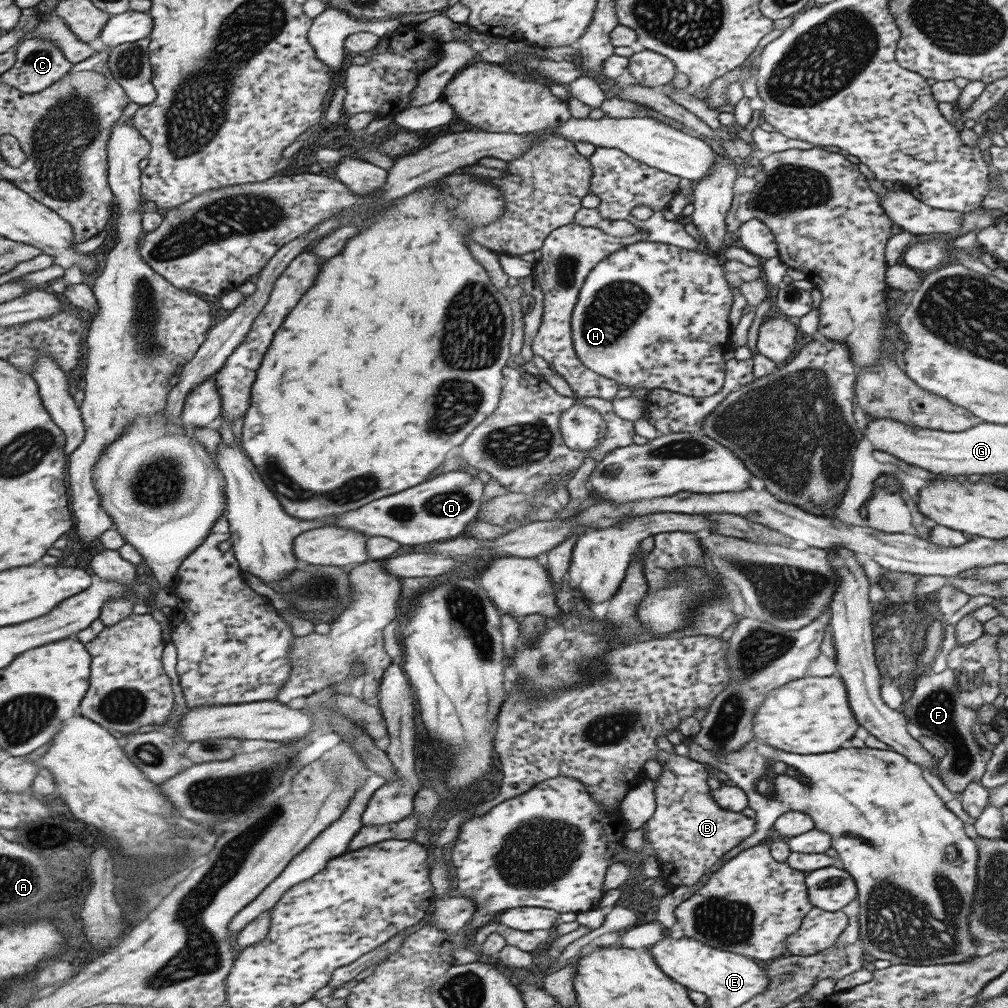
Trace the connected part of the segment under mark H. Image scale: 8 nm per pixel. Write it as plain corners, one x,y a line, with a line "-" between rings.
642,240
625,245
621,250
609,254
603,261
595,263
595,266
586,274
583,284
579,287
578,295
570,314
570,335
575,356
585,368
595,374
615,381
617,384
625,384
631,389
644,388
651,391
655,388
663,388
698,399
702,396
715,394
724,381
724,360
722,354
729,348
731,330
727,316
732,309
734,298
731,287
723,277
723,270
716,260
705,251
700,253
695,250
686,250
678,246

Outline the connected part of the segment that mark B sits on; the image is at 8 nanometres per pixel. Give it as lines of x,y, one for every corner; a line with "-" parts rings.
659,750
654,758
663,766
663,771
654,782
654,811
645,823
645,838
655,850
659,858
660,878
670,888
678,886
691,886
698,882
718,858
725,852
737,845
741,840
747,838
754,831
754,819
747,818
735,811
728,811
717,806
710,795
710,789
705,780
711,776
701,763
691,760
689,757
665,753

